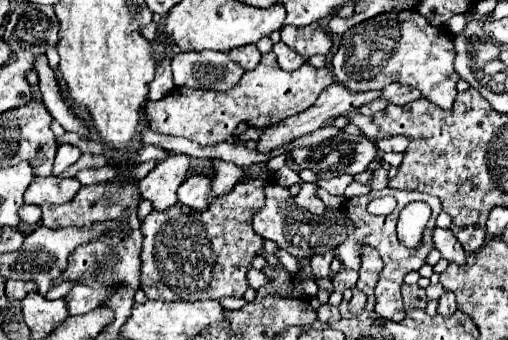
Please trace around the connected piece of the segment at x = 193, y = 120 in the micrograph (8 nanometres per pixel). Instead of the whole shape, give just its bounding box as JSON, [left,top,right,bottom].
[144,52,332,146]

